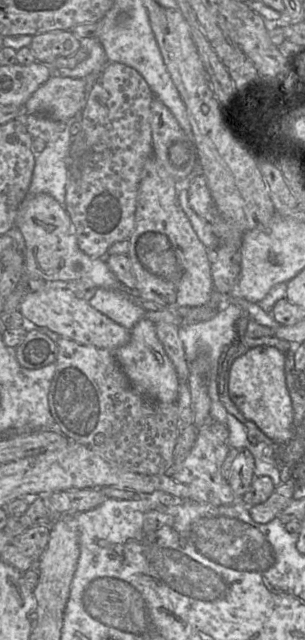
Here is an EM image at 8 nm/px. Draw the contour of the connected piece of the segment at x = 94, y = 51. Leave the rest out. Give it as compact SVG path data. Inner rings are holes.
M96 36L81 39L81 47L88 52L88 57L77 64L74 68L60 68L53 70L53 74L61 77L85 78L92 72L101 72L103 67L109 63L106 53Z

